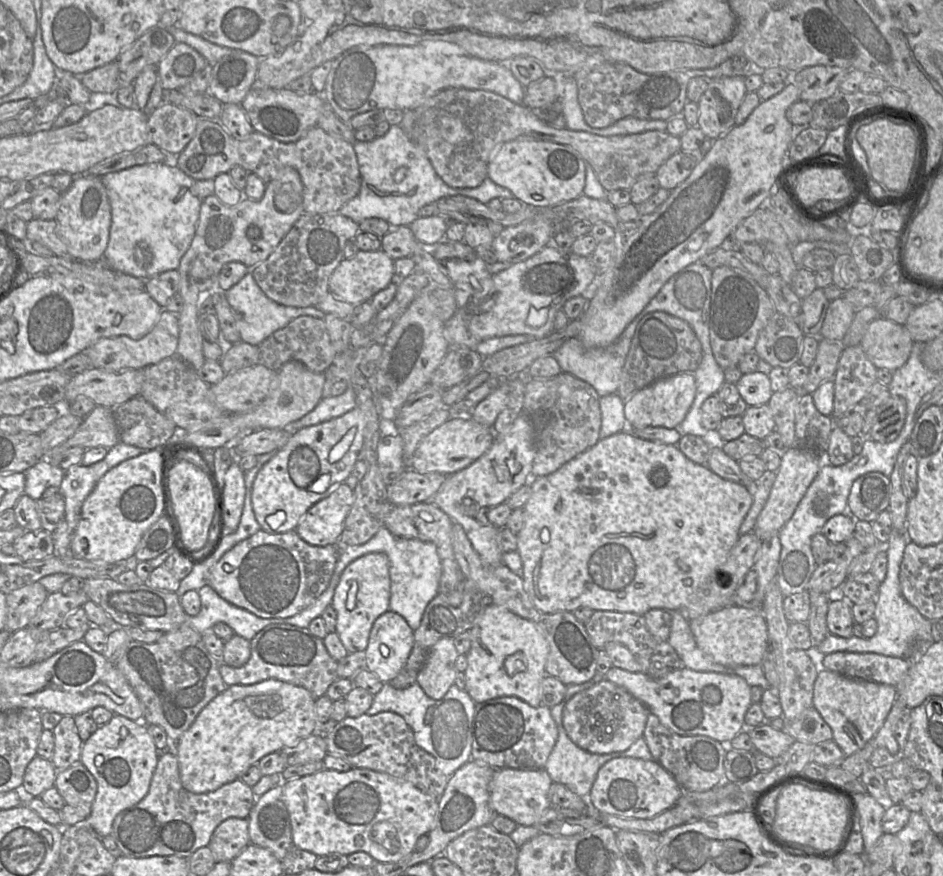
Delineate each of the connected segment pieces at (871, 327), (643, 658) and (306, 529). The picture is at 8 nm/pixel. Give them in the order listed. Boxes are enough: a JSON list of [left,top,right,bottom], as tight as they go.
[[859,316,914,371],[585,610,684,679],[296,483,354,546]]

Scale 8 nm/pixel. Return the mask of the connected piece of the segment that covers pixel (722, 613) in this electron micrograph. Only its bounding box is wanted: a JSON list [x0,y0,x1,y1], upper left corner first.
[689,606,769,667]

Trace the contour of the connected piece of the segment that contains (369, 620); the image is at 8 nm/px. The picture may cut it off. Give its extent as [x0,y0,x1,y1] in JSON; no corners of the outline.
[331,553,389,654]

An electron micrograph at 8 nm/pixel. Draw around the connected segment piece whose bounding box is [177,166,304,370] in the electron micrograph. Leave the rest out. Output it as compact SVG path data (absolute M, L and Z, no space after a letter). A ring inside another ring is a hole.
M290 166L282 168L277 177L266 184L263 197L254 201L249 198L242 200L235 206L224 205L216 195L210 195L204 199L201 204L200 216L197 229L192 243L182 257L180 266L177 269L180 274L179 293L181 294L184 305L178 315L179 321L179 339L177 346L177 355L189 364L194 370L199 370L204 362L203 338L200 331L200 315L198 315L198 304L202 297L218 289L218 277L222 268L230 262L241 262L247 267L255 267L264 262L278 247L282 239L294 226L297 220L304 214L303 209L303 190L304 185L299 172ZM279 192L287 192L296 202L296 209L291 213L279 211L275 204L275 195Z

